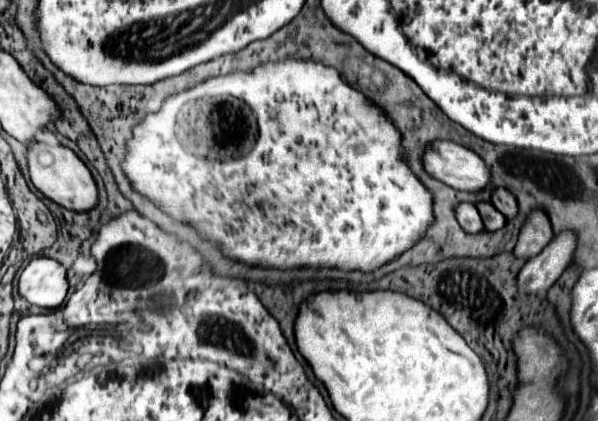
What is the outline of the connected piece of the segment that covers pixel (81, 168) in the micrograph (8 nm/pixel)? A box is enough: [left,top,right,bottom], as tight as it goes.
[27,141,99,213]

